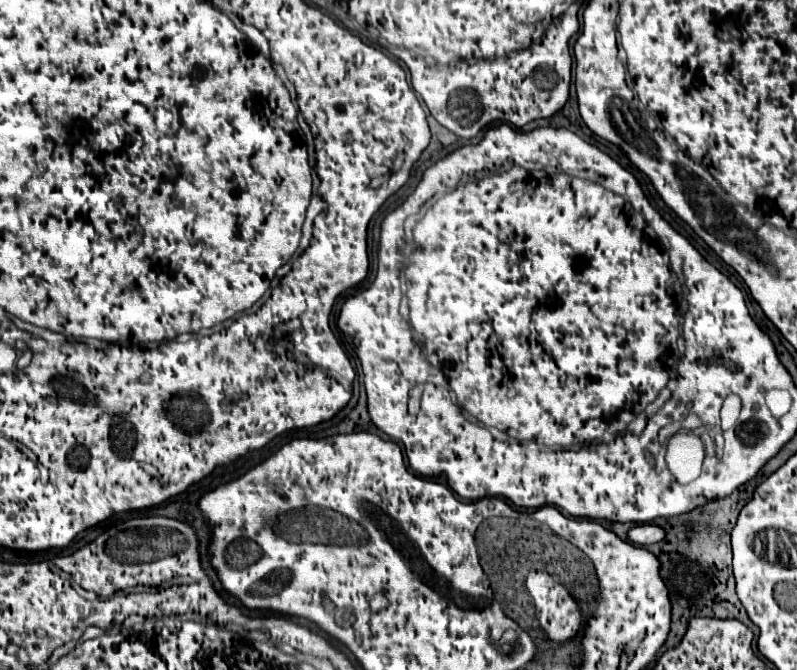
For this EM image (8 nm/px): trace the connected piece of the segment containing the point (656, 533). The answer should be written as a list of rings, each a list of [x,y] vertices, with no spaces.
[[[642,524],[628,532],[628,540],[638,546],[648,546],[654,542],[662,542],[666,538],[666,530],[656,524]]]

